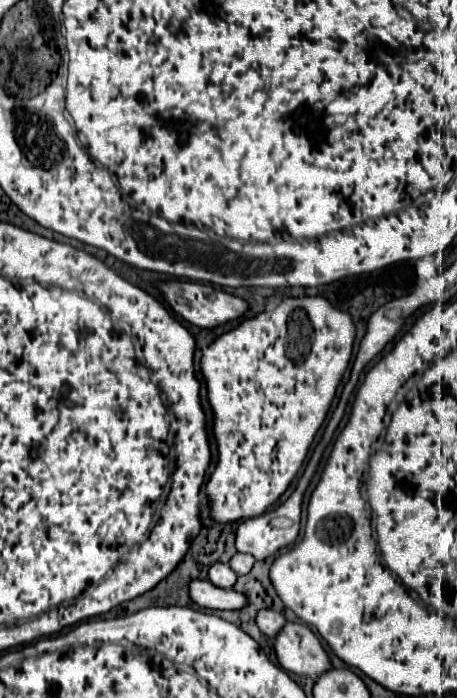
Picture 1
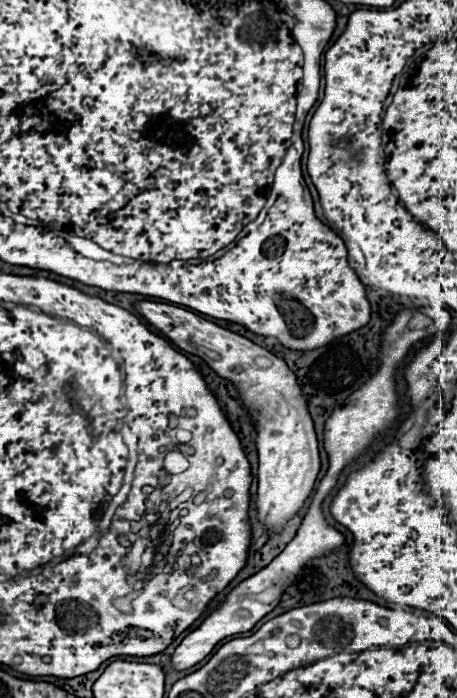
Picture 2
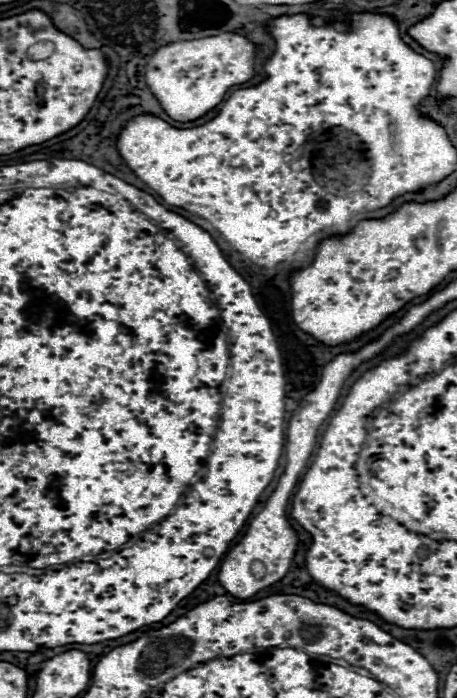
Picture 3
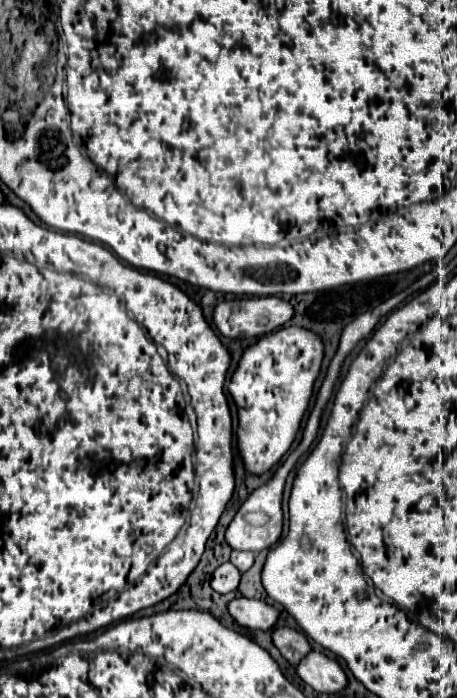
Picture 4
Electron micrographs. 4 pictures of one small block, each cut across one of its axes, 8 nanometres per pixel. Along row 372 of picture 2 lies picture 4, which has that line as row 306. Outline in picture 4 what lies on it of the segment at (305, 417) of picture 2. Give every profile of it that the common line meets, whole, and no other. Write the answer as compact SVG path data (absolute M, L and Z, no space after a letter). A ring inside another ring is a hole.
M258 296L258 298L236 298L220 302L214 310L214 324L220 330L220 334L228 338L256 338L270 334L276 328L282 328L286 322L290 322L294 316L294 306L282 298L276 296Z

